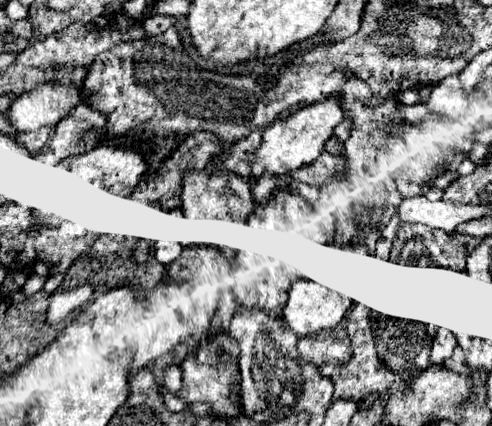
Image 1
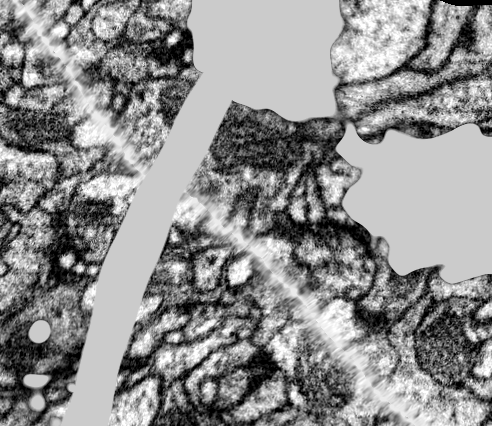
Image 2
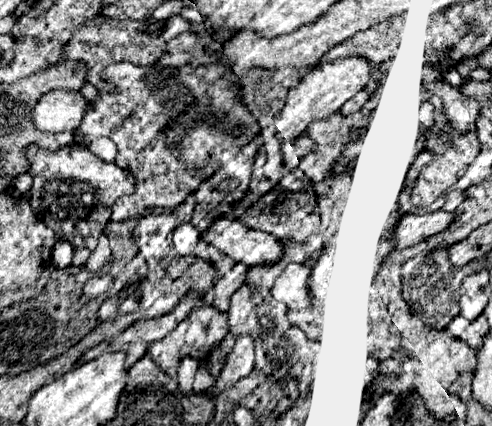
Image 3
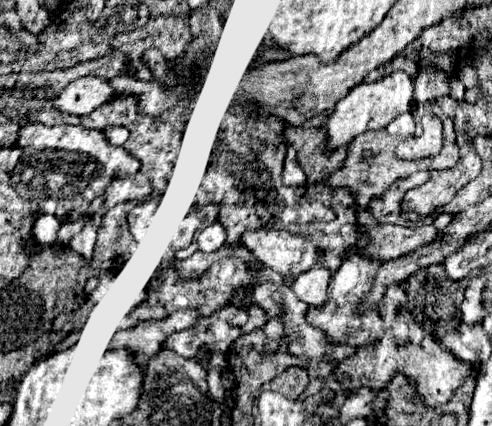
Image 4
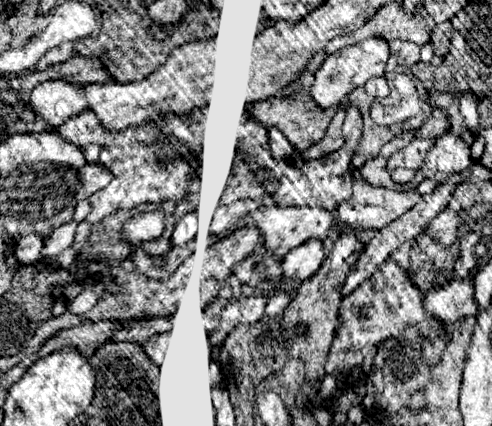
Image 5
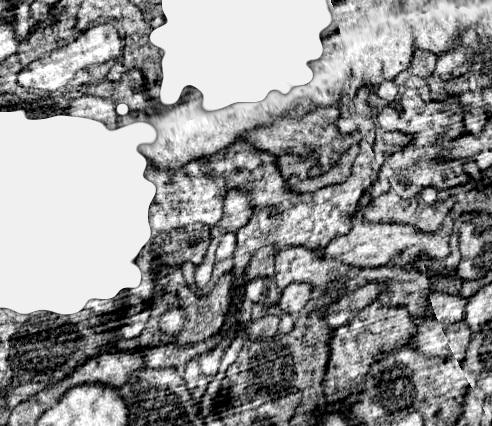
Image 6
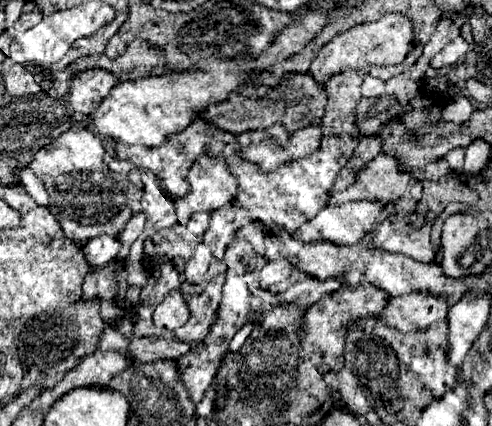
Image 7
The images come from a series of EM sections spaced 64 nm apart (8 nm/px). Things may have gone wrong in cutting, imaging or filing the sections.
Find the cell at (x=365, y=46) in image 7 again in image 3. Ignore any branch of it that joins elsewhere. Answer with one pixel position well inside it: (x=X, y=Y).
(x=323, y=90)

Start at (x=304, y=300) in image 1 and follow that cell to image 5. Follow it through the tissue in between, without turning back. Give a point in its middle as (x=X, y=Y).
(x=303, y=264)

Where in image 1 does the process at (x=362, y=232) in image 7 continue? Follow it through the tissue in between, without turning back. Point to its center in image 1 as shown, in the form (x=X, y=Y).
(x=439, y=215)

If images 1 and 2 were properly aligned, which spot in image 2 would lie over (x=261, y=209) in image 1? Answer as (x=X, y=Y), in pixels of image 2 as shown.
(x=310, y=247)

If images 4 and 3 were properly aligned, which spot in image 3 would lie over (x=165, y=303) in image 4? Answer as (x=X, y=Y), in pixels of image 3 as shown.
(x=149, y=308)

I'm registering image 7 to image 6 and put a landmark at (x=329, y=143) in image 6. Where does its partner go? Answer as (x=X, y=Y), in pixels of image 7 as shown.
(x=295, y=125)

